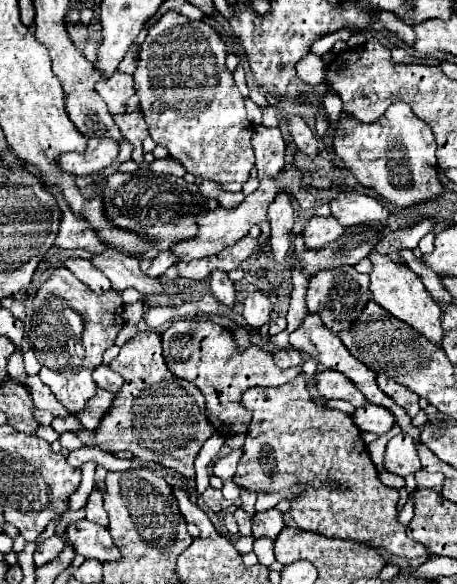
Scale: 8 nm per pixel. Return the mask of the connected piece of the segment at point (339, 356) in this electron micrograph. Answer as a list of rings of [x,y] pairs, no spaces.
[[[307,312],[303,324],[301,324],[293,334],[289,334],[289,342],[291,342],[291,346],[295,346],[299,352],[309,354],[315,362],[323,364],[325,368],[339,370],[339,372],[347,374],[347,378],[351,378],[351,380],[357,384],[357,388],[361,388],[361,392],[365,394],[367,402],[389,408],[389,410],[395,414],[395,420],[397,420],[397,424],[403,428],[403,432],[405,432],[405,434],[413,434],[413,438],[419,438],[419,428],[415,428],[415,426],[411,424],[411,418],[405,414],[405,410],[401,410],[401,408],[399,408],[391,398],[387,398],[387,394],[377,386],[375,372],[373,372],[371,368],[367,368],[363,362],[359,362],[357,358],[351,356],[351,352],[343,346],[343,342],[339,340],[339,336],[337,336],[335,332],[329,332],[329,328],[323,324],[321,314],[317,314],[317,312],[315,312],[315,314],[313,314],[313,312]]]

